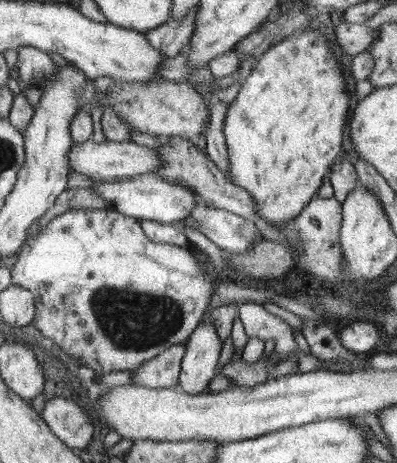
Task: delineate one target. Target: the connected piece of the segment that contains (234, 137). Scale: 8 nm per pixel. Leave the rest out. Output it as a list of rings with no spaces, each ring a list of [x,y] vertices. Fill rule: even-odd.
[[[311,30],[309,32],[300,32],[291,38],[285,38],[273,46],[265,49],[259,54],[253,63],[251,73],[242,82],[241,89],[237,93],[237,97],[229,104],[226,118],[223,126],[223,133],[225,138],[225,145],[228,147],[228,162],[230,173],[230,183],[234,186],[246,189],[257,206],[257,214],[261,218],[265,218],[269,224],[273,226],[281,226],[285,224],[287,220],[299,216],[299,212],[306,208],[307,204],[313,199],[313,196],[317,194],[321,182],[323,182],[323,176],[325,172],[329,170],[329,166],[333,164],[333,160],[337,158],[337,152],[341,150],[341,142],[343,142],[343,126],[347,122],[347,112],[349,112],[349,92],[347,92],[347,84],[343,82],[345,80],[344,72],[341,72],[340,62],[337,62],[336,55],[331,51],[329,42],[325,35],[318,30]]]

